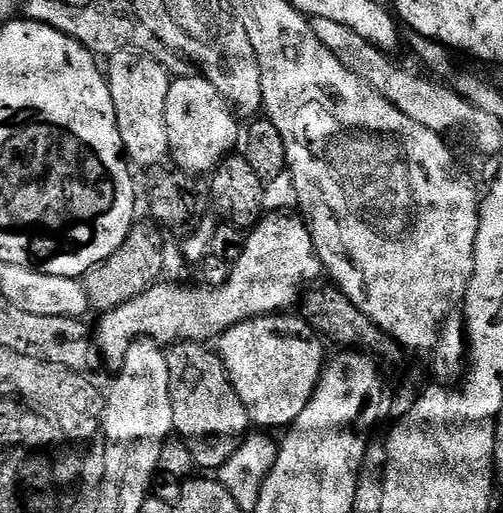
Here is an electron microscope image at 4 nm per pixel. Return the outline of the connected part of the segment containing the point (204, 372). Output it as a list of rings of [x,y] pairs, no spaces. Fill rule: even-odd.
[[[179,341],[173,343],[173,347],[169,346],[166,351],[170,365],[170,401],[174,409],[172,426],[175,434],[180,436],[192,450],[197,468],[212,467],[212,469],[218,469],[240,448],[240,440],[249,434],[248,406],[242,397],[238,397],[224,363],[213,348],[211,351],[211,346]]]

